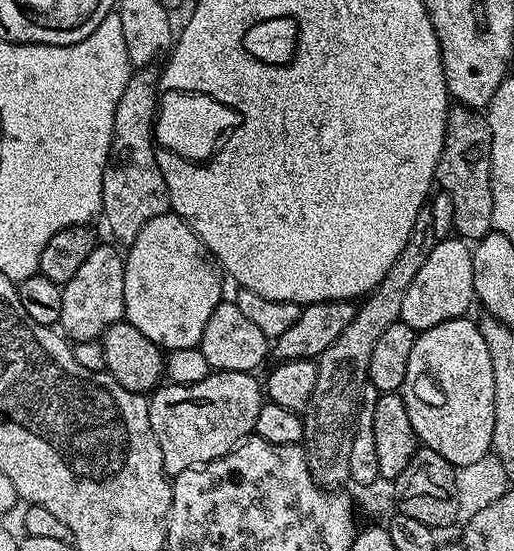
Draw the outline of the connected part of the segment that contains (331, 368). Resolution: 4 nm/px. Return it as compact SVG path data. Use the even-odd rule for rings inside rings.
M428 206L423 207L415 218L407 246L403 246L391 270L383 274L383 282L379 282L379 286L360 301L355 318L351 318L351 326L347 326L347 330L343 330L343 334L339 334L339 338L335 338L335 342L331 342L331 346L327 346L327 350L323 350L323 354L316 359L315 390L311 390L311 402L307 402L303 413L303 447L315 482L326 489L336 489L349 480L351 442L355 439L359 422L359 406L367 398L365 388L369 384L371 350L375 350L375 342L379 342L383 330L400 321L403 294L407 294L407 286L415 282L415 274L419 274L423 262L427 262L437 241L431 210Z

